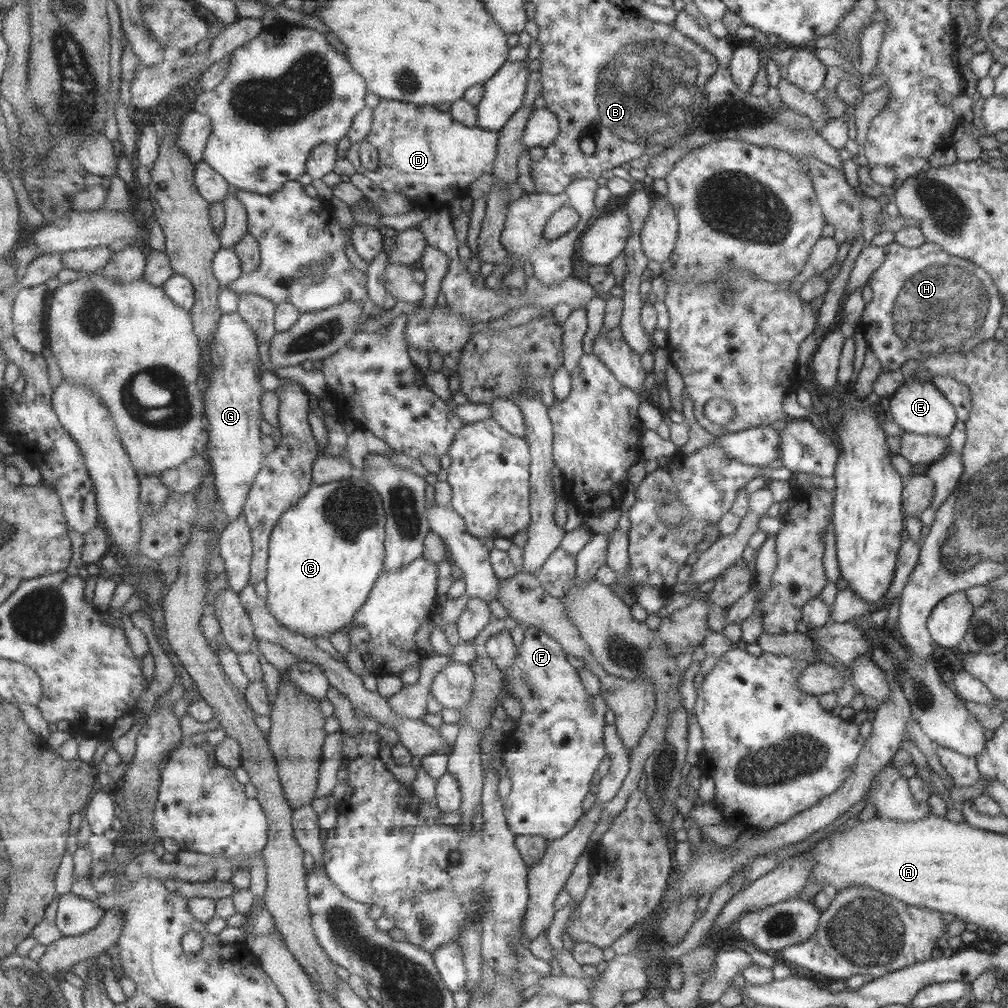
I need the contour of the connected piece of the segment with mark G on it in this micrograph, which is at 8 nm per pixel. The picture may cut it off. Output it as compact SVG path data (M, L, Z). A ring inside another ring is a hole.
M239 311L233 314L224 313L219 320L219 329L215 334L215 339L210 343L210 356L214 372L210 377L210 388L205 396L206 417L210 434L206 456L214 466L216 488L218 496L221 496L221 500L225 504L223 508L227 512L227 518L229 521L233 521L243 514L249 493L251 493L255 480L262 470L267 454L261 441L264 436L262 433L261 396L265 390L259 385L259 378L260 364L263 362L261 362L259 344L253 326L239 314Z

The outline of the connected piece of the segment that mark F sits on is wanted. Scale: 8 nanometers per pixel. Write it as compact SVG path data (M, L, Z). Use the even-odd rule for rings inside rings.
M529 626L525 641L518 650L515 665L503 669L504 680L509 682L509 694L518 699L523 708L522 716L516 721L516 728L513 729L513 738L517 742L511 744L511 748L504 752L503 763L512 781L512 788L505 803L506 818L511 831L516 835L543 836L548 842L553 842L571 833L578 823L579 816L583 814L581 800L585 798L591 786L591 776L595 774L599 760L605 756L605 740L601 740L601 734L604 731L603 714L607 712L607 705L601 695L591 696L585 691L577 669L569 662L569 653L563 649L563 644L547 631ZM563 718L574 721L576 730L568 741L557 744L551 738L551 728L555 722L561 722Z

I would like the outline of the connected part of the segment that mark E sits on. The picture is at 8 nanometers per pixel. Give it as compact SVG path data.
M909 376L889 399L889 417L905 432L920 435L949 436L956 420L953 406L935 389L931 382Z

